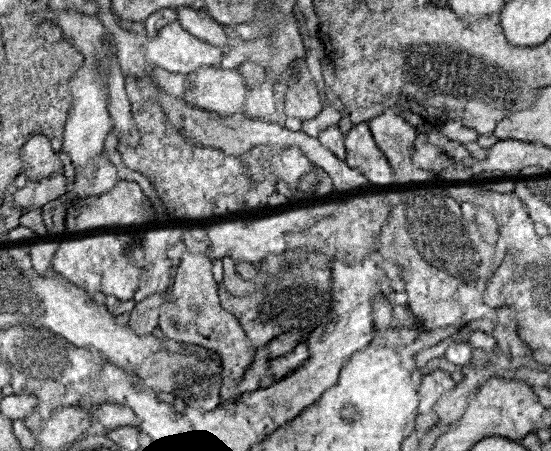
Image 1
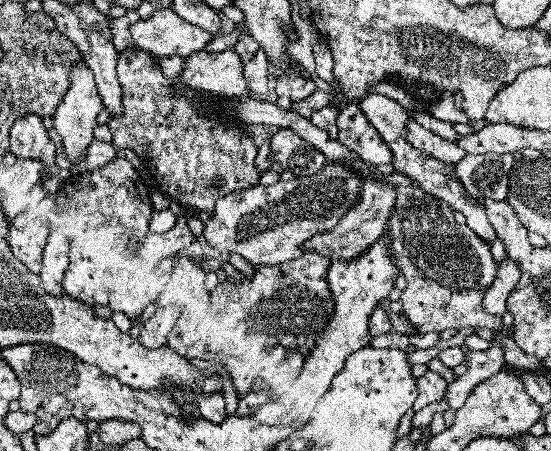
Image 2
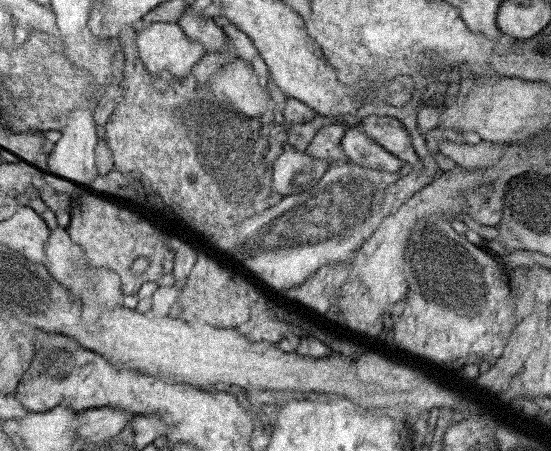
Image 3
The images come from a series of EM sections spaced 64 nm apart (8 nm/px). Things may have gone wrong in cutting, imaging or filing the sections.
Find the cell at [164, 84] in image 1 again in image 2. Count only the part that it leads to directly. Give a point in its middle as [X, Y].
[171, 66]

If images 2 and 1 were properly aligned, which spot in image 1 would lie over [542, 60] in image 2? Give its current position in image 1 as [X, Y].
[550, 80]

